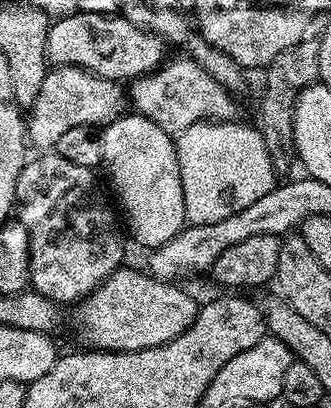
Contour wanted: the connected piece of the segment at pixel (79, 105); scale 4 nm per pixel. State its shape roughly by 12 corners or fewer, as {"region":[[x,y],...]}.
{"region":[[55,66],[29,109],[27,139],[54,149],[73,126],[129,108],[118,80]]}

